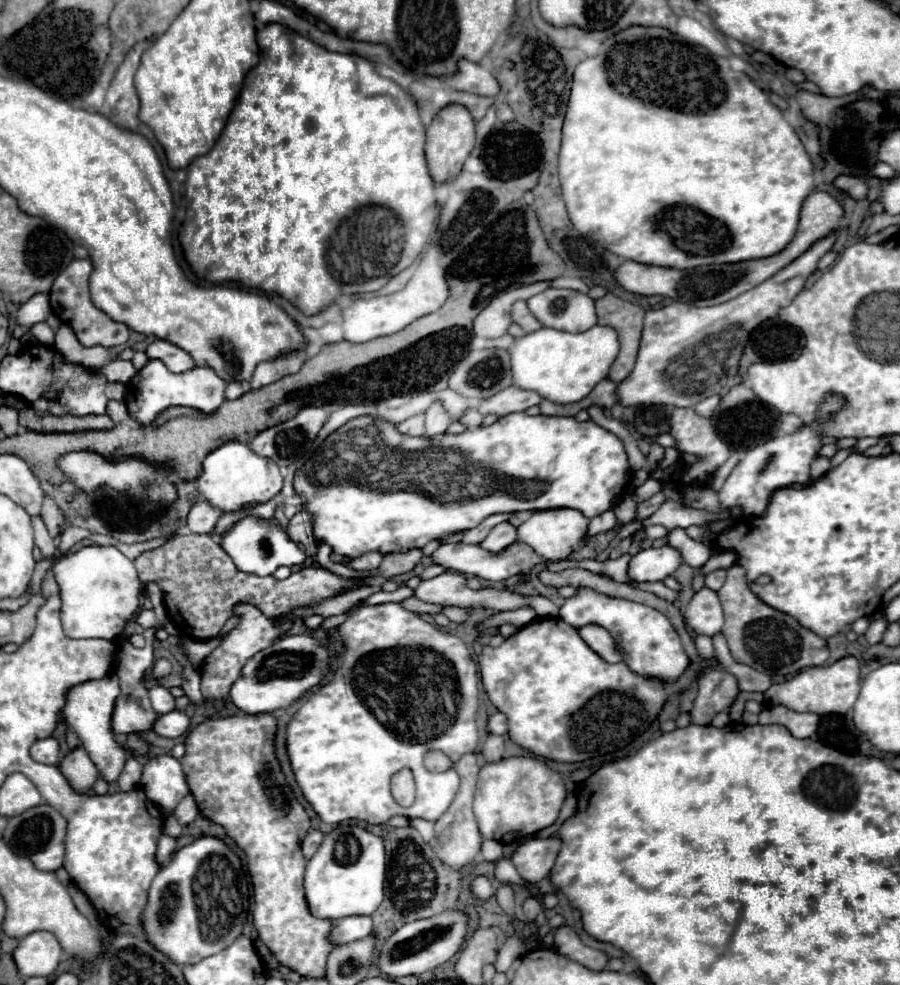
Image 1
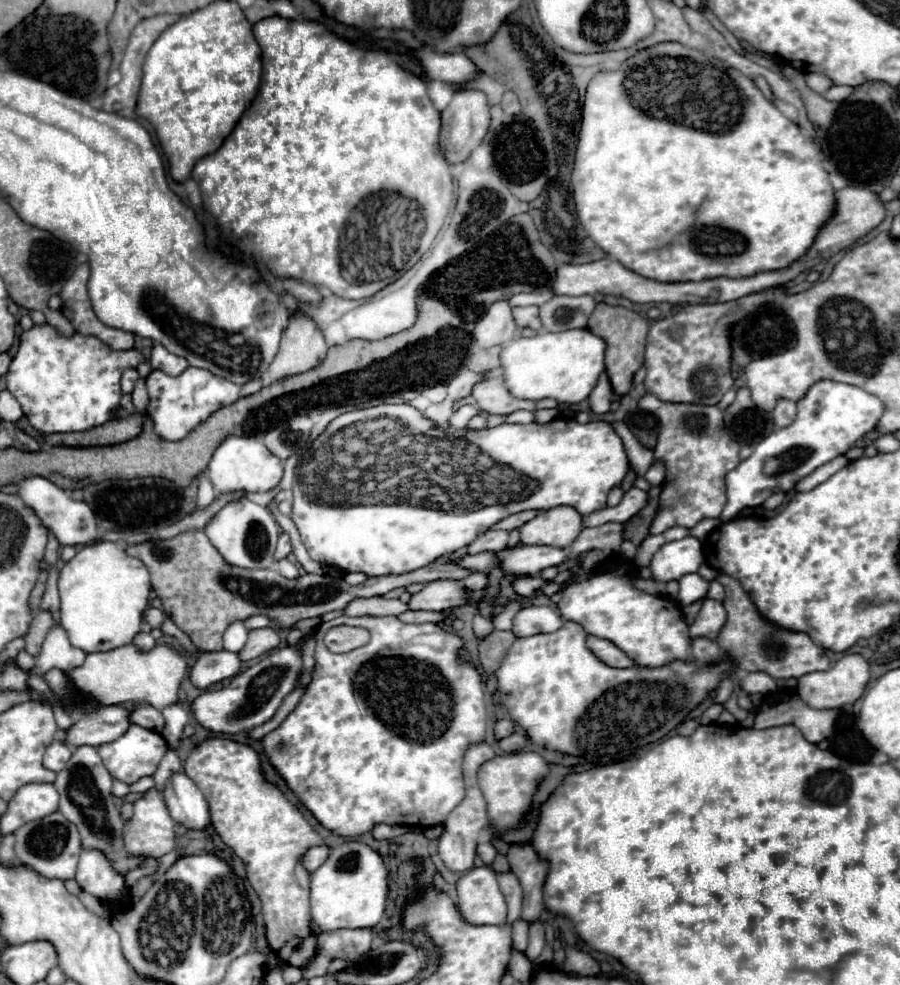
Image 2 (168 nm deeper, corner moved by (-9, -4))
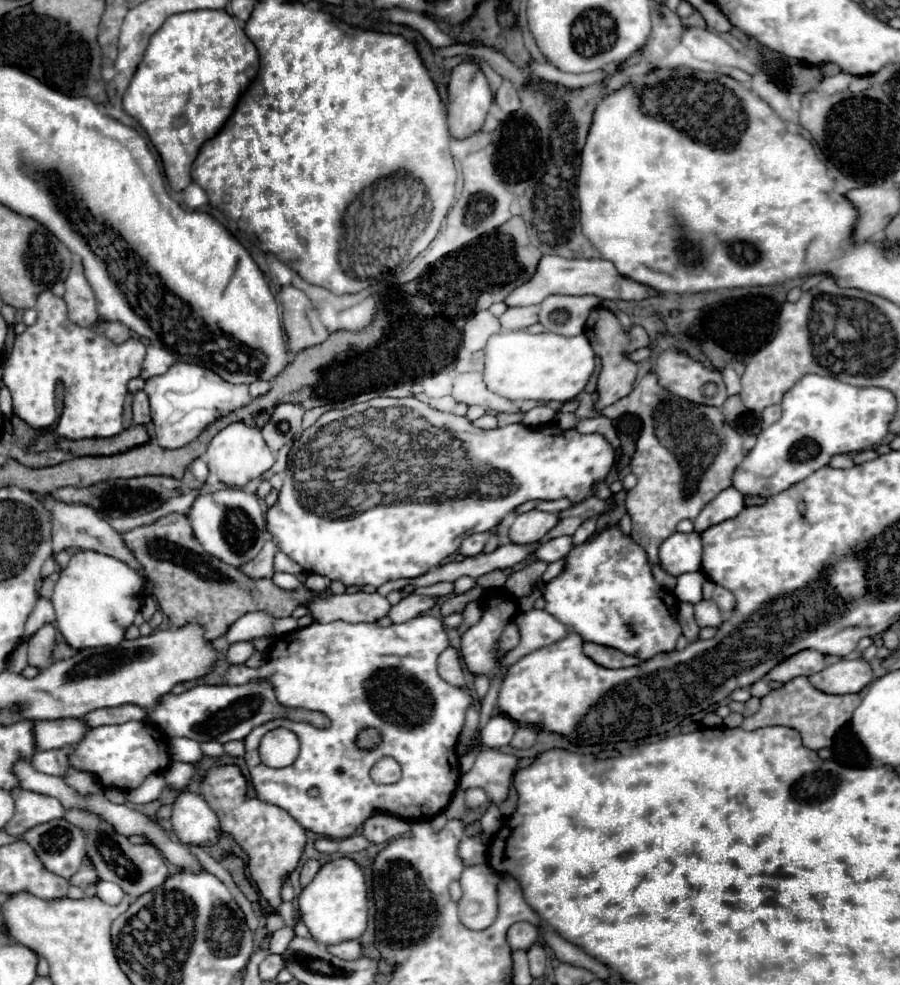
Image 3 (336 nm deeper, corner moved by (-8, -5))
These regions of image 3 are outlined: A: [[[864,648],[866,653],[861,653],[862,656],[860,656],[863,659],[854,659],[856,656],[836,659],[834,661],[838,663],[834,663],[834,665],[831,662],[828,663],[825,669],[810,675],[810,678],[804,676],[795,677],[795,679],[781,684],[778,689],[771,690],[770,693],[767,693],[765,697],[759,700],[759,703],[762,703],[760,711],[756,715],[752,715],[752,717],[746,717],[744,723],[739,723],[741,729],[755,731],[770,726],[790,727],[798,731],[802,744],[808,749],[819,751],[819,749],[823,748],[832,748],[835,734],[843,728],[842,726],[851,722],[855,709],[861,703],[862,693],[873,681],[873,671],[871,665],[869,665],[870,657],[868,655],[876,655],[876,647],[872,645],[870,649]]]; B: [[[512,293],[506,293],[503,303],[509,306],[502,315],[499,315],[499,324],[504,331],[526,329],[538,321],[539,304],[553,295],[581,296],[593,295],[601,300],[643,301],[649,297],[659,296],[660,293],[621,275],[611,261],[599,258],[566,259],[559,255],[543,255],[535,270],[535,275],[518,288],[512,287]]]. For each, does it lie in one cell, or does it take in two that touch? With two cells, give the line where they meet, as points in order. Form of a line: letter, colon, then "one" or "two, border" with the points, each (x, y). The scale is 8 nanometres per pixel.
A: two, border (809, 678), (808, 680), (816, 688), (829, 694), (861, 694)
B: two, border (538, 304), (523, 305), (509, 307)

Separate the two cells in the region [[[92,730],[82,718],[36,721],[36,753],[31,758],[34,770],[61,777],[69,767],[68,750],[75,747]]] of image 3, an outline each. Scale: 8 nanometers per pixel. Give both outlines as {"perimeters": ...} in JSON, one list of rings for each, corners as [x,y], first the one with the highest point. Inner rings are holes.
{"perimeters":[[[[82,718],[36,721],[34,736],[37,750],[72,749],[92,730]]],[[[68,749],[36,750],[34,757],[31,758],[31,765],[40,773],[64,776],[69,767]]]]}

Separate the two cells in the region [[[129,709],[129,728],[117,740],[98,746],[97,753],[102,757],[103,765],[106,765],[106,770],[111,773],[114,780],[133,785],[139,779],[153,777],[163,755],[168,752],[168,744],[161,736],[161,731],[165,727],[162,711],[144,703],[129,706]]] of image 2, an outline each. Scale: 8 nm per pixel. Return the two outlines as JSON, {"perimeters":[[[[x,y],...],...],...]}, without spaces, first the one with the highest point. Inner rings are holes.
{"perimeters":[[[[142,703],[129,706],[129,709],[128,720],[130,724],[137,724],[137,726],[155,730],[155,732],[159,733],[161,733],[163,727],[165,727],[162,711],[157,710],[157,708]]],[[[130,724],[126,732],[117,740],[97,747],[97,753],[102,757],[103,765],[106,765],[106,770],[111,773],[112,778],[127,785],[133,785],[142,778],[153,777],[166,752],[168,752],[168,744],[161,733],[137,724]]]]}

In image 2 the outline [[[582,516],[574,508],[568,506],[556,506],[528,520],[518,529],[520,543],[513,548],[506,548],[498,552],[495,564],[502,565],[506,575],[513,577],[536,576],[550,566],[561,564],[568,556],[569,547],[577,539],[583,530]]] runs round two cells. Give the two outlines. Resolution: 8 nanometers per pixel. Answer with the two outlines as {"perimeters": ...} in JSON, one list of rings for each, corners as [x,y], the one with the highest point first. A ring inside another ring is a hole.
{"perimeters":[[[[568,506],[539,511],[518,529],[520,543],[569,549],[583,530],[581,521],[581,514]]],[[[519,543],[513,548],[498,552],[495,564],[502,565],[506,575],[513,577],[536,576],[550,566],[561,564],[568,556],[569,549],[545,545],[526,545]]]]}

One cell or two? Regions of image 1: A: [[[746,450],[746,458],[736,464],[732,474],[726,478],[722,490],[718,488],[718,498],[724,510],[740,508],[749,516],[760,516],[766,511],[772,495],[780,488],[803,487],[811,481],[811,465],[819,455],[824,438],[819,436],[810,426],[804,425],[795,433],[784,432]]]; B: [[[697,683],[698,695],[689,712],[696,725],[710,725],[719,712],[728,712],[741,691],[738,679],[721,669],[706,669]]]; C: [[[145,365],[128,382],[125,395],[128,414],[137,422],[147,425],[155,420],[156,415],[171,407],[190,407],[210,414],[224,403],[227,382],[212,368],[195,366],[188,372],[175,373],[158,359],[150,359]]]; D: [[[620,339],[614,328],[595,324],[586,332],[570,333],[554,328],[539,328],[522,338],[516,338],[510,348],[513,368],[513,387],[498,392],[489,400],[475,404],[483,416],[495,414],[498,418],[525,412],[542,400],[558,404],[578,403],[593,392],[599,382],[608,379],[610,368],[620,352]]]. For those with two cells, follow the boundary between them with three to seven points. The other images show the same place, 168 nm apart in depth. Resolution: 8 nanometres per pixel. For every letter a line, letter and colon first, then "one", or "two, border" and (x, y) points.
A: one
B: one
C: one
D: two, border (514, 385), (536, 391), (543, 398)

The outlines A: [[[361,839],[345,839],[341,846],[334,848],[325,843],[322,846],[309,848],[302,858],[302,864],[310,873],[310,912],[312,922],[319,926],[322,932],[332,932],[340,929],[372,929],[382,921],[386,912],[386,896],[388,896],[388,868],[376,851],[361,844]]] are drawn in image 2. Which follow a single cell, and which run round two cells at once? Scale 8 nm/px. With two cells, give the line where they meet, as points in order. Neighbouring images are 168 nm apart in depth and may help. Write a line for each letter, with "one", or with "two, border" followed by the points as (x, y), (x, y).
A: two, border (331, 846), (324, 862), (310, 873)

